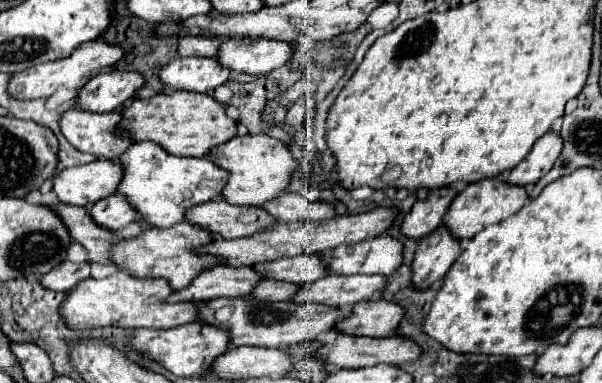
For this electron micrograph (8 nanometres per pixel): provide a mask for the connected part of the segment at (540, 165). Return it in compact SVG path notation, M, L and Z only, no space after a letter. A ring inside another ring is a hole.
M555 133L543 135L533 145L533 149L527 155L527 159L523 159L509 173L509 177L505 181L509 185L521 185L521 187L535 185L537 179L541 179L541 175L545 175L553 167L553 163L555 163L559 153L561 153L561 139L559 139L559 135L555 135Z

